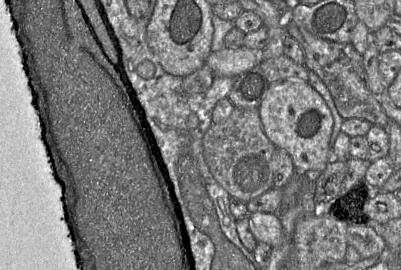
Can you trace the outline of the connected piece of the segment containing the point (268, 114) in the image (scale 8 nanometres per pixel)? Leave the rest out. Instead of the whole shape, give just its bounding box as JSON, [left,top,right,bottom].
[258,78,333,174]

